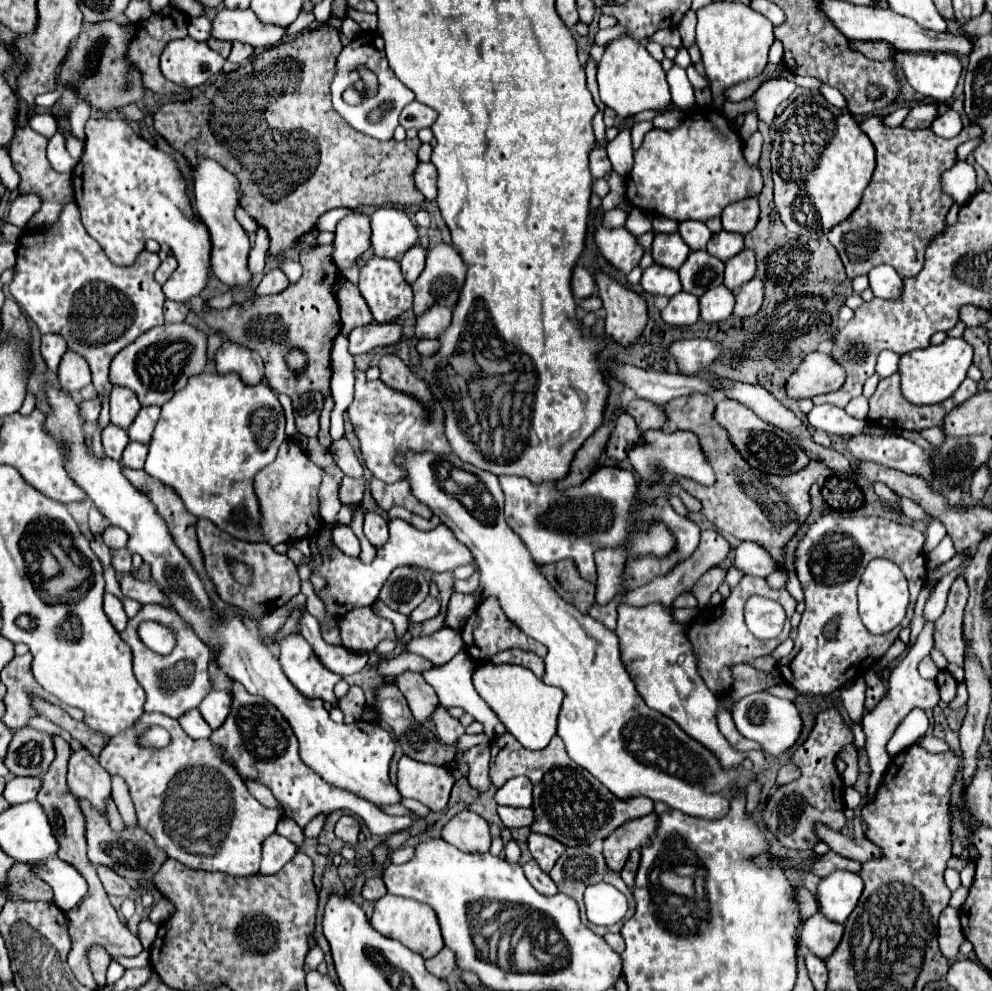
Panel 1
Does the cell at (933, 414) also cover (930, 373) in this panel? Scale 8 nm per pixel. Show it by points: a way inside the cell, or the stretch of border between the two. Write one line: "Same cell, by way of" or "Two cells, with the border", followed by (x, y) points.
Two cells, with the border (905, 399), (912, 403), (912, 405), (933, 405), (934, 403), (944, 402), (959, 387)

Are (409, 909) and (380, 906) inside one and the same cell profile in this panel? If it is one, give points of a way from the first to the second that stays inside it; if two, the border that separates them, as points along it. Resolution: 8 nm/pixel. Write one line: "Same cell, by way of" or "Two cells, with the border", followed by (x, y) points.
Same cell, by way of (394, 907)

